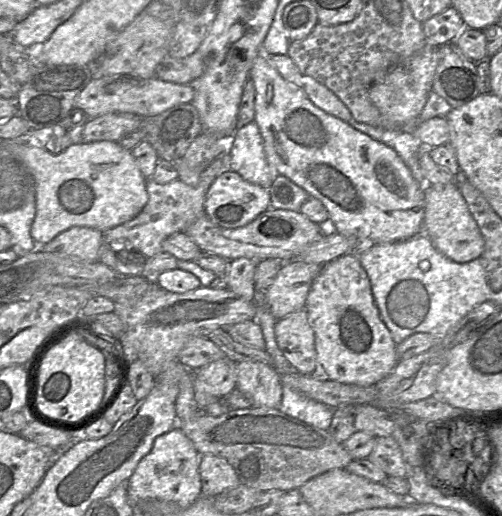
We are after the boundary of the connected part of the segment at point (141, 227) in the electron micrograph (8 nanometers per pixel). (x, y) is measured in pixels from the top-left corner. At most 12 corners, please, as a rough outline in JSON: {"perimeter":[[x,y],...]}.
{"perimeter":[[223,153],[196,186],[146,180],[148,202],[104,233],[120,258],[162,251],[170,235],[206,215],[213,181],[229,170]]}

